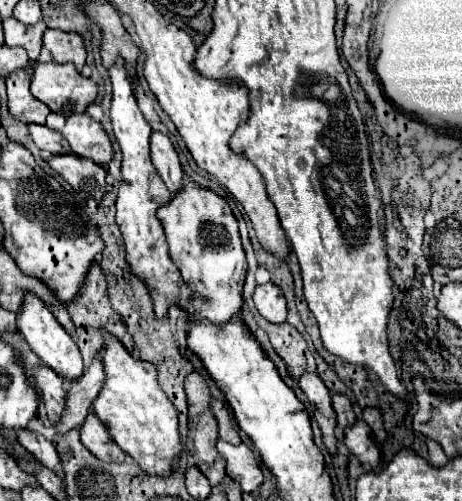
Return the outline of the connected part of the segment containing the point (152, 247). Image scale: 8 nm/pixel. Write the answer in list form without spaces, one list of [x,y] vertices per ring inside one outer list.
[[[116,60],[116,66],[108,70],[112,88],[114,88],[114,98],[112,98],[112,108],[110,108],[110,118],[114,126],[114,136],[120,144],[122,150],[122,180],[120,180],[120,190],[118,190],[118,200],[116,200],[116,224],[122,230],[124,244],[126,244],[126,260],[130,264],[130,270],[134,276],[138,276],[154,302],[154,314],[156,318],[162,318],[170,306],[178,306],[180,298],[180,286],[182,286],[182,276],[178,266],[172,264],[168,248],[166,248],[166,238],[162,232],[162,224],[156,218],[156,210],[160,206],[166,206],[172,196],[162,184],[162,178],[158,176],[156,168],[150,162],[150,132],[152,128],[144,120],[136,98],[132,94],[132,84],[126,78],[126,70],[122,66],[122,60]]]

